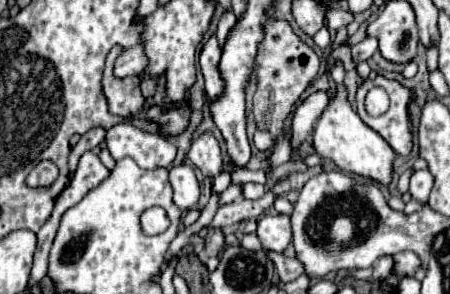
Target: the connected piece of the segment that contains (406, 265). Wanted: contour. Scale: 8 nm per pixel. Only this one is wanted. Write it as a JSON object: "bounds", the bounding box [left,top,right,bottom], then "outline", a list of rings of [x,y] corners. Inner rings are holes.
{"bounds":[394,250,420,276],"outline":[[[404,250],[394,256],[394,266],[402,276],[414,276],[414,272],[420,268],[420,258],[418,254],[412,254],[410,250]]]}

